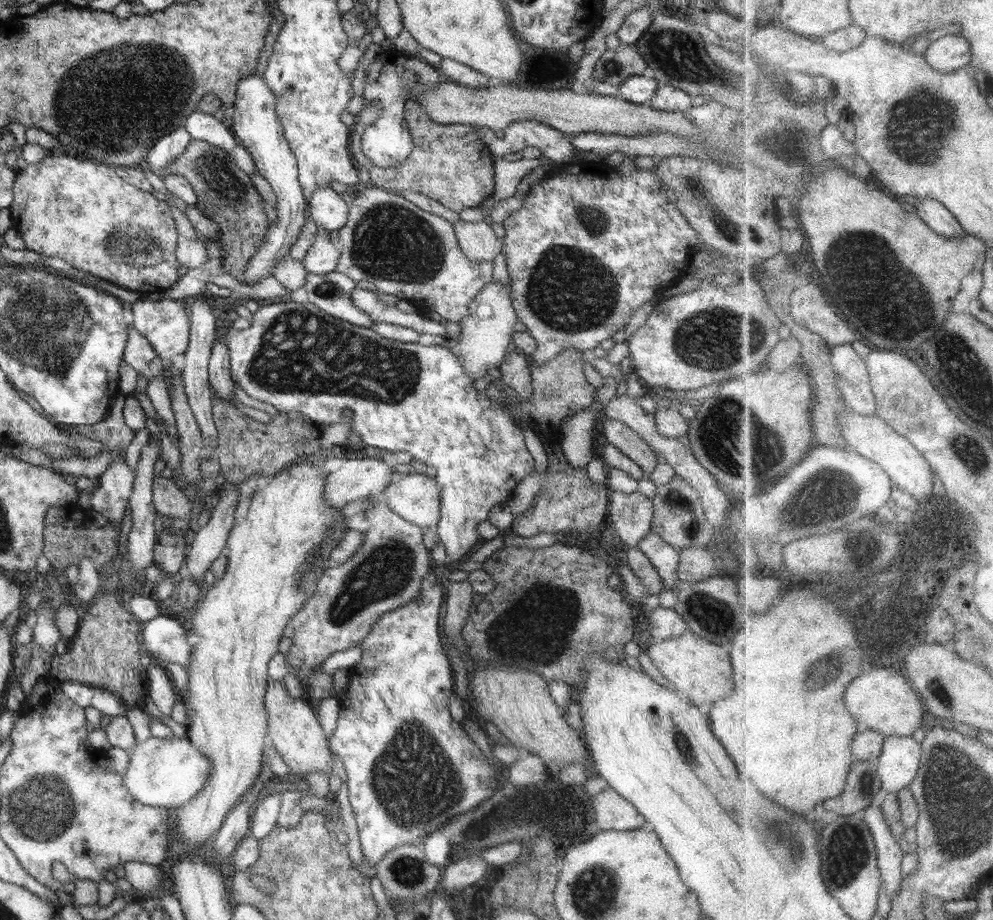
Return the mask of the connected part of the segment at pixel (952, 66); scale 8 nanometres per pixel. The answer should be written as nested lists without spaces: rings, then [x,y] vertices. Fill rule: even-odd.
[[[947,35],[934,41],[925,50],[928,63],[944,74],[956,73],[974,60],[974,49],[968,37]]]

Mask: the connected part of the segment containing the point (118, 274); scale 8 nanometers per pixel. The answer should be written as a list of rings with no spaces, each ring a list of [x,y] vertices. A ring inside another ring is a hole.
[[[50,153],[42,163],[28,164],[18,171],[13,193],[14,202],[9,206],[11,220],[26,243],[26,250],[62,258],[78,270],[140,293],[163,292],[178,282],[181,264],[175,250],[181,237],[169,202],[128,184],[112,166]]]

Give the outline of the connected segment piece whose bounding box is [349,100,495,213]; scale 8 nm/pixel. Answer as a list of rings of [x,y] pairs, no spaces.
[[[412,100],[405,103],[405,119],[413,137],[413,151],[397,168],[374,166],[361,150],[361,136],[364,129],[373,124],[380,114],[380,106],[367,103],[356,115],[357,121],[349,145],[349,152],[356,165],[366,169],[370,175],[369,186],[376,186],[397,194],[403,190],[420,192],[458,213],[463,208],[474,208],[484,204],[493,193],[495,190],[493,155],[488,146],[478,137],[476,129],[465,124],[440,124],[426,114],[421,104]]]

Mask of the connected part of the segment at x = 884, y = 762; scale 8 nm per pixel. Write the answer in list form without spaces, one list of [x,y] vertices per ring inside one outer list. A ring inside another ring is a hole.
[[[888,736],[878,762],[885,793],[899,793],[919,775],[925,750],[912,736]]]

